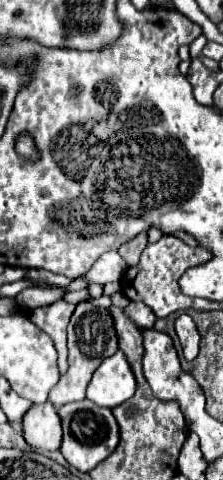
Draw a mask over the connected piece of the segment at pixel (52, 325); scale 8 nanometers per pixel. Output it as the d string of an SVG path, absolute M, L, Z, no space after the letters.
M58 300L48 306L23 310L35 326L39 326L43 332L47 332L53 338L55 348L59 352L61 374L67 372L67 324L69 324L75 308L74 304Z

